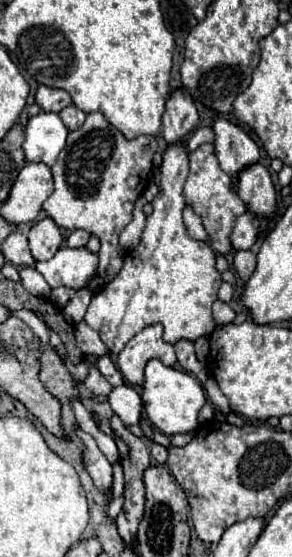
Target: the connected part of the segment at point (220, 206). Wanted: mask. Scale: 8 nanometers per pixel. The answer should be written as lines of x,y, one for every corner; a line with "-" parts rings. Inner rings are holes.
201,145
195,153
189,155
191,159
191,173
185,181
185,187
183,187
183,193
185,193
185,201
187,205
191,205
197,215
201,215
203,219
203,225
209,233
209,241
211,241
211,247
221,253
221,255
227,255
231,251
231,243
229,243
229,231
233,229
233,219
237,219
237,215
243,215
247,211
245,203
241,203
239,195
229,187
231,181
229,181
229,175
225,175
221,169
219,169
219,163
213,155
213,145

